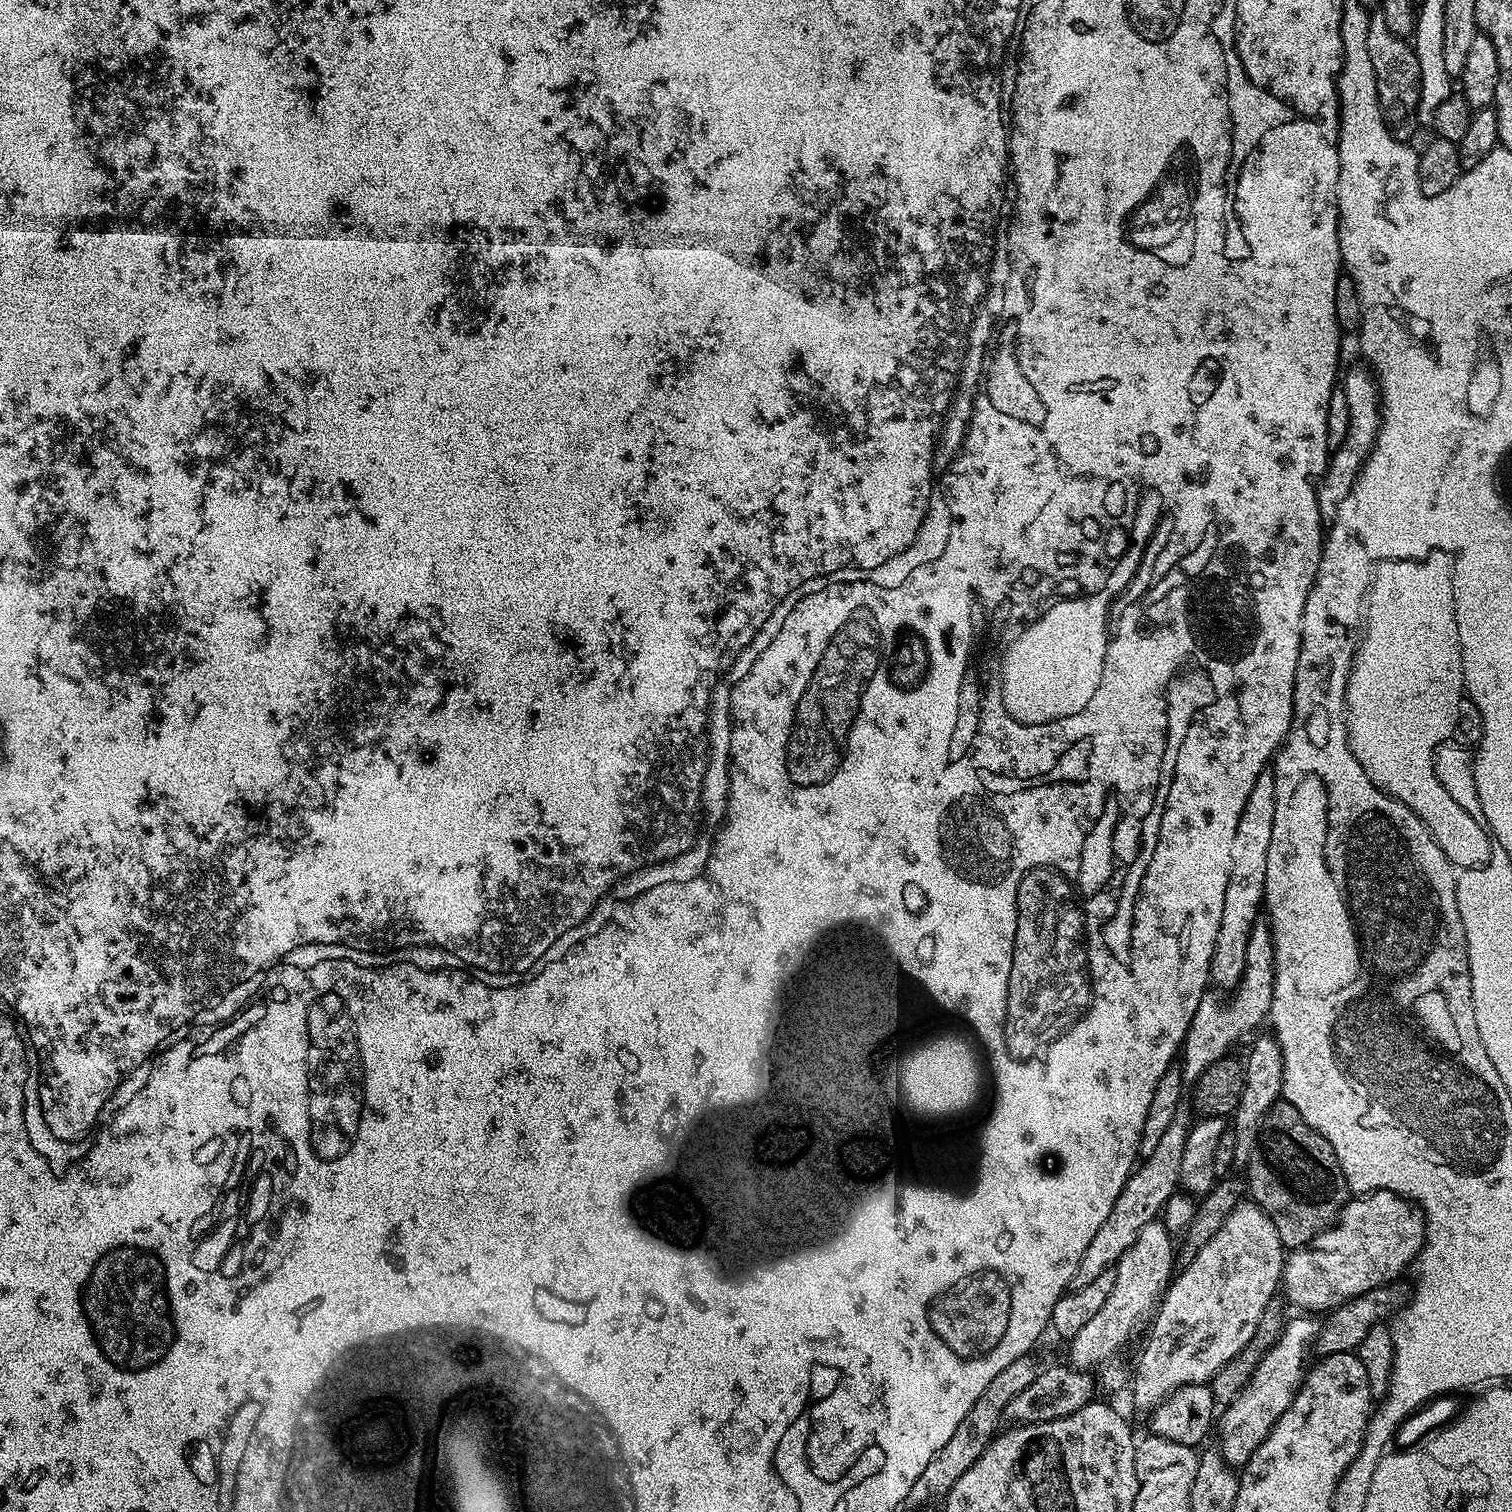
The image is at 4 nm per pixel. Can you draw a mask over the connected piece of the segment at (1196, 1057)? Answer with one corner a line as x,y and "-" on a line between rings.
1258,922
1252,928
1250,942
1246,948
1246,966
1239,983
1234,988
1236,993
1229,1004
1215,1000
1212,994
1205,994
1202,1002
1198,1002
1198,1010
1194,1010
1194,1018
1184,1036
1182,1045
1182,1071
1185,1081
1195,1082
1204,1068
1219,1059
1227,1057
1232,1052
1232,1044
1246,1035
1251,1028
1256,1028
1260,1023
1265,1023
1266,1017
1272,1011
1272,933
1269,925

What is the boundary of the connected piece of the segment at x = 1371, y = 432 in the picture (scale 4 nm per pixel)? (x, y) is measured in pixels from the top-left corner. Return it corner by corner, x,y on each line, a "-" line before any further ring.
1367,371
1352,372
1348,377
1343,377
1342,387
1346,394
1346,406
1350,406
1350,426
1346,430
1344,444
1331,453
1328,468
1320,477
1316,485
1316,497
1318,498
1318,510
1320,519
1325,525
1332,525
1338,514
1338,506
1346,494
1354,486
1356,477
1359,476
1362,467
1362,452
1356,449
1356,444
1371,446
1376,443
1376,432
1380,429
1380,409
1378,401
1378,384

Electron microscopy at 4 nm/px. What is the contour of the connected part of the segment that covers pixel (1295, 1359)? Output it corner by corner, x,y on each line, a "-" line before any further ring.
1296,1314
1296,1317
1289,1324
1287,1321
1281,1327
1280,1337
1272,1343
1270,1350
1266,1350
1266,1354
1258,1362
1250,1382
1246,1382
1246,1386
1242,1391
1219,1413
1220,1445
1218,1445
1218,1448
1229,1468
1233,1470
1243,1469
1244,1465
1248,1463
1248,1459
1254,1454
1254,1450
1258,1450
1258,1446
1262,1446
1262,1442
1270,1434
1270,1430
1278,1422
1278,1418
1282,1418
1282,1414
1286,1414
1290,1402
1295,1398
1296,1393
1300,1391
1300,1384
1304,1381
1306,1371
1304,1355
1310,1352
1310,1345
1315,1341
1318,1331
1317,1321
1312,1320
1315,1319
1311,1315

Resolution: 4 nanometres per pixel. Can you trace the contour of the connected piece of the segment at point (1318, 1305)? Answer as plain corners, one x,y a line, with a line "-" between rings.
1376,1189
1375,1192
1367,1194
1357,1195
1355,1198
1349,1199
1348,1203
1344,1205
1344,1209
1340,1211
1338,1217
1338,1223
1329,1228
1326,1232
1319,1232
1309,1244
1305,1244
1303,1248
1298,1248
1287,1253
1284,1261
1284,1274
1282,1277
1282,1292
1288,1295
1290,1303
1296,1307
1296,1310
1303,1310
1308,1314
1327,1314
1332,1309
1337,1308
1338,1305
1346,1303
1347,1300
1353,1300
1359,1296
1364,1296
1370,1290
1375,1288
1383,1288
1395,1281
1396,1276
1404,1267
1411,1265
1415,1261
1416,1257
1420,1255
1420,1248
1424,1245
1424,1234
1426,1231
1426,1225
1424,1223
1424,1217
1409,1201
1405,1200
1402,1196
1396,1196
1390,1190

